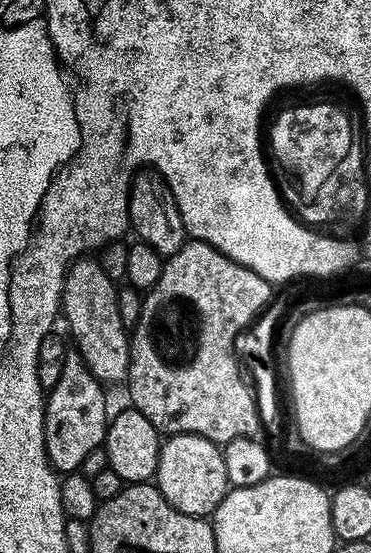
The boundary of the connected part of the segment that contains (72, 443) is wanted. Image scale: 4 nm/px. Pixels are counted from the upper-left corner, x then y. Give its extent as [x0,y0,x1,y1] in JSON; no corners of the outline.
[46,355,108,474]

